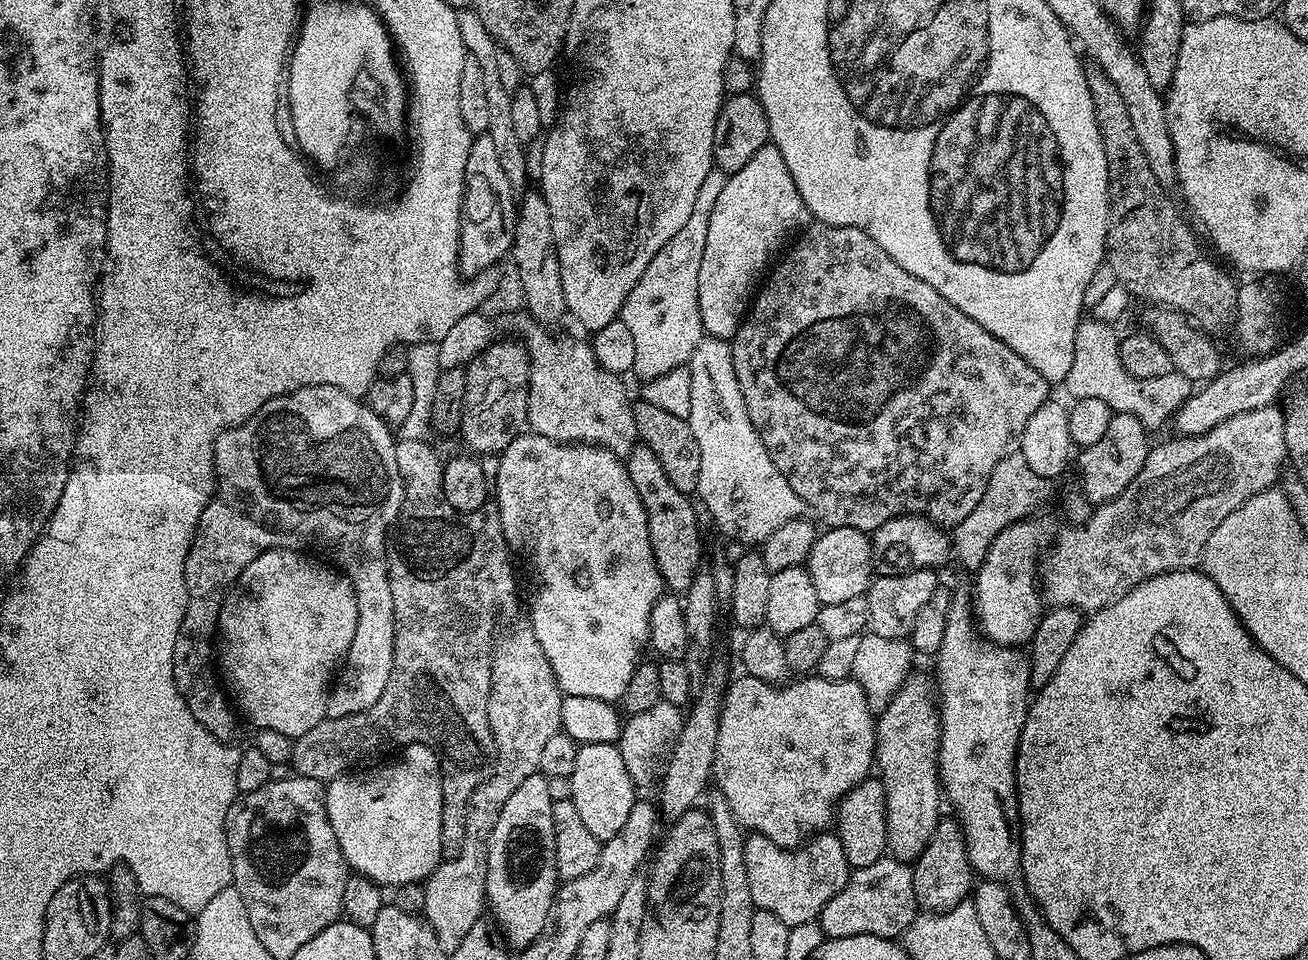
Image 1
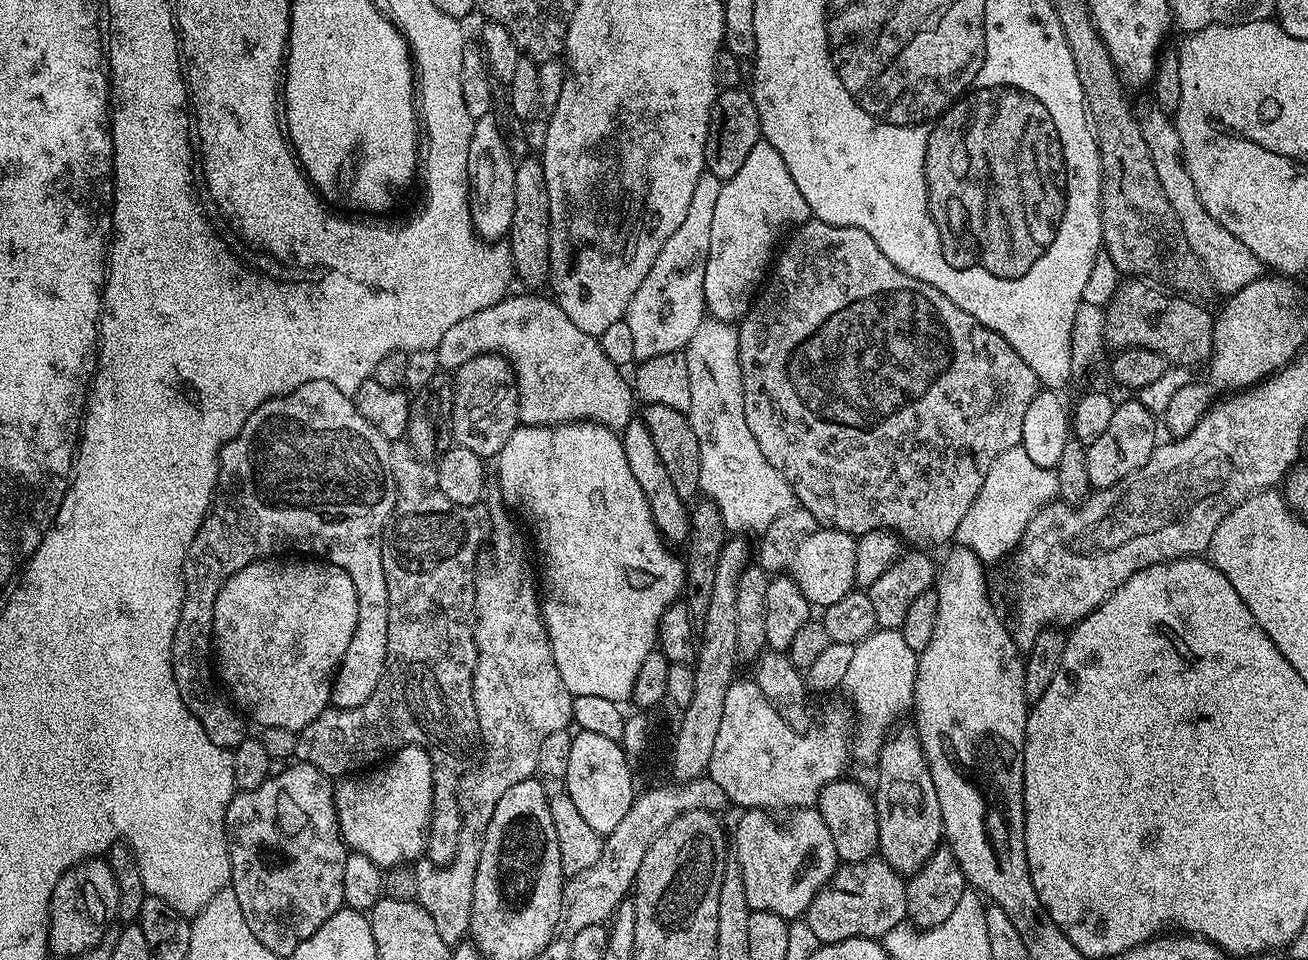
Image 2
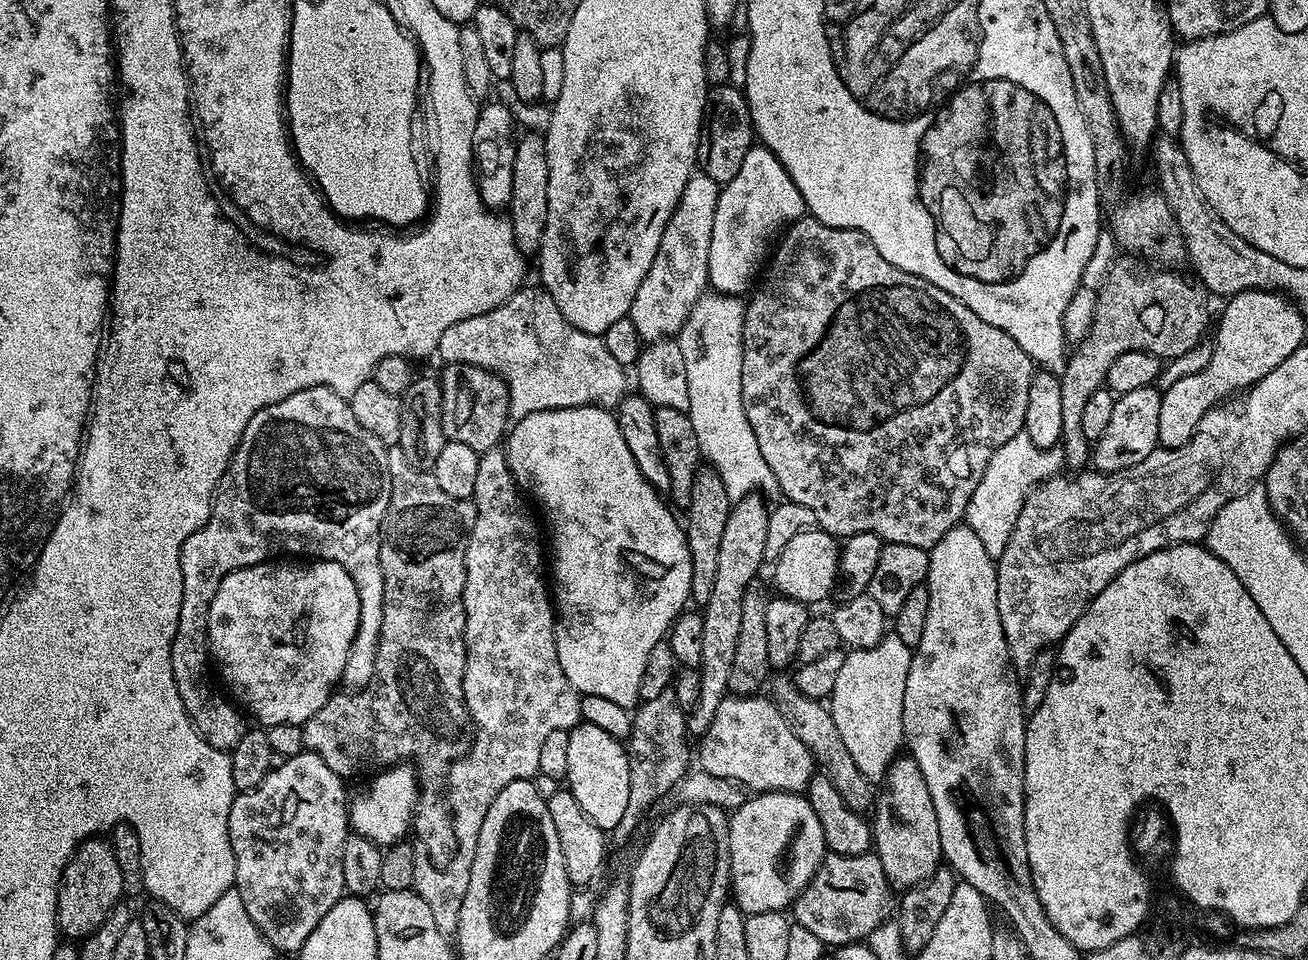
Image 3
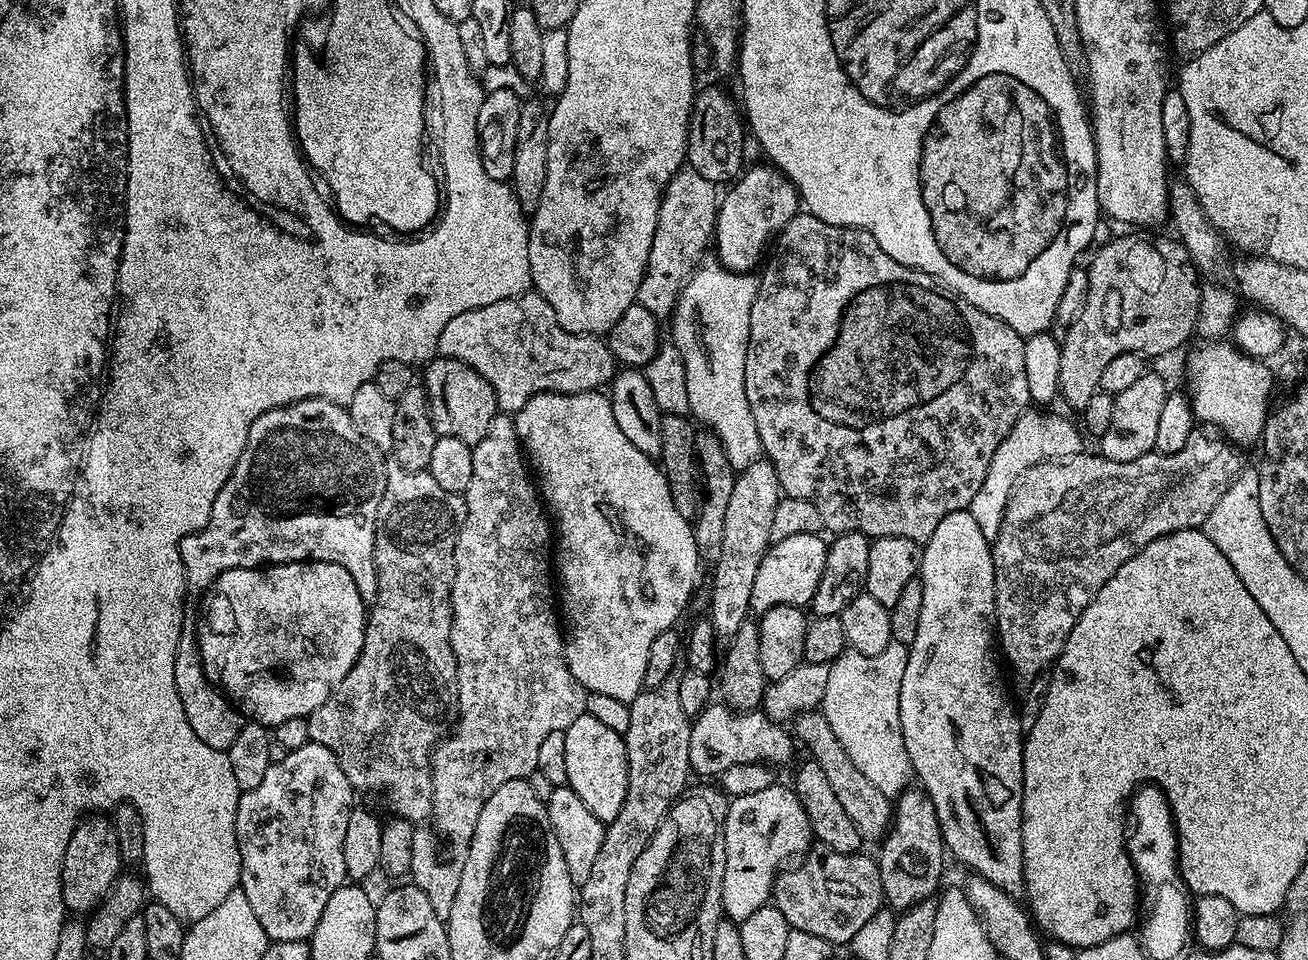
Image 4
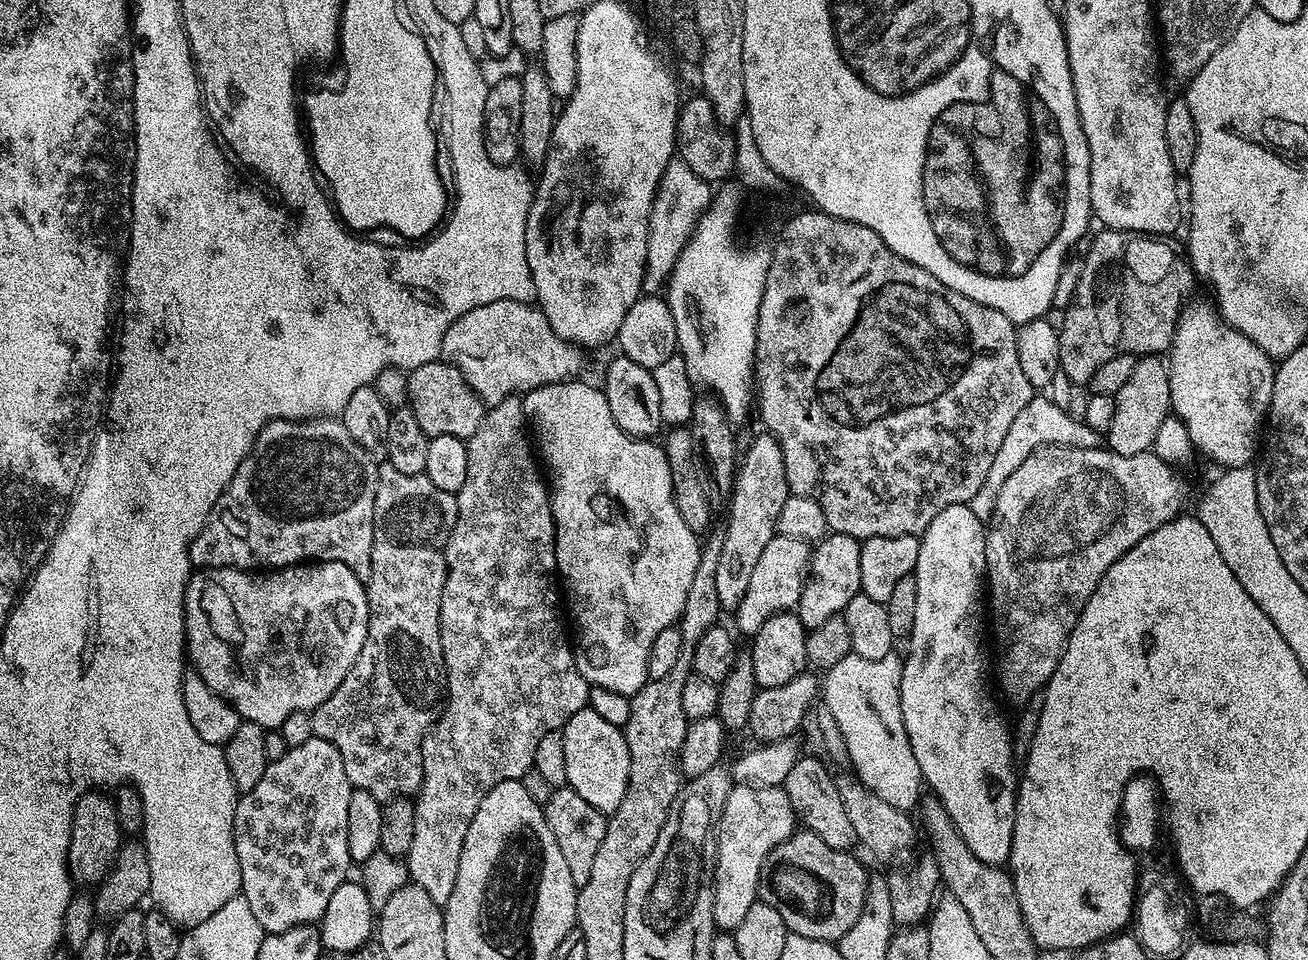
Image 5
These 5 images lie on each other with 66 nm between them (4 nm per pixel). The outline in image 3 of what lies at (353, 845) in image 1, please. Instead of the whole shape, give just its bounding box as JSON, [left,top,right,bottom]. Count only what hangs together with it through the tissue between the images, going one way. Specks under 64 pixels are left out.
[348,762,418,846]

